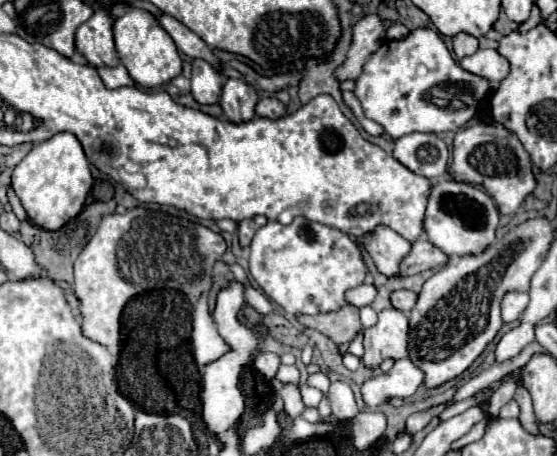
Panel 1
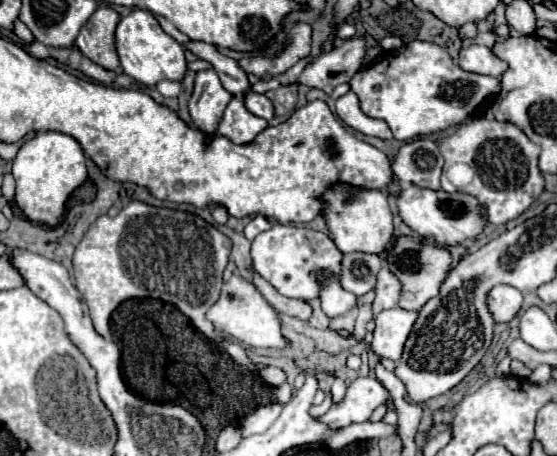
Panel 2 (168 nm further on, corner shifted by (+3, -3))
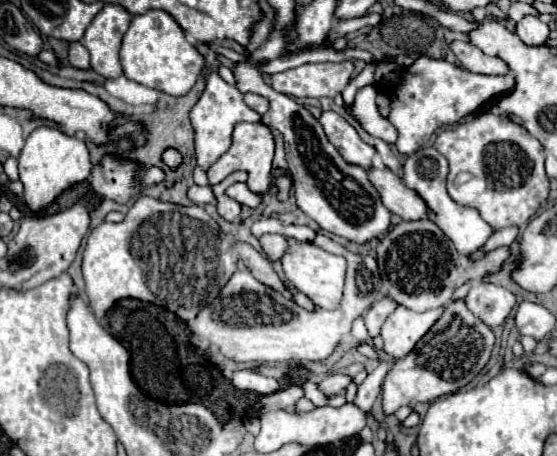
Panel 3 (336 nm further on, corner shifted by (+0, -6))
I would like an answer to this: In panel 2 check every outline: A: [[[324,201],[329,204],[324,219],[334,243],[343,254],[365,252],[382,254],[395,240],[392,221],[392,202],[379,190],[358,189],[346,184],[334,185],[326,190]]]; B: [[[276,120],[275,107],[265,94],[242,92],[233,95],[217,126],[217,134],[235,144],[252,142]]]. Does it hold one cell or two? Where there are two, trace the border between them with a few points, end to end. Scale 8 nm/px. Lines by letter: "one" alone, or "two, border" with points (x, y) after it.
A: one
B: two, border (246, 92), (243, 98), (245, 107), (252, 113), (262, 117), (269, 124)

